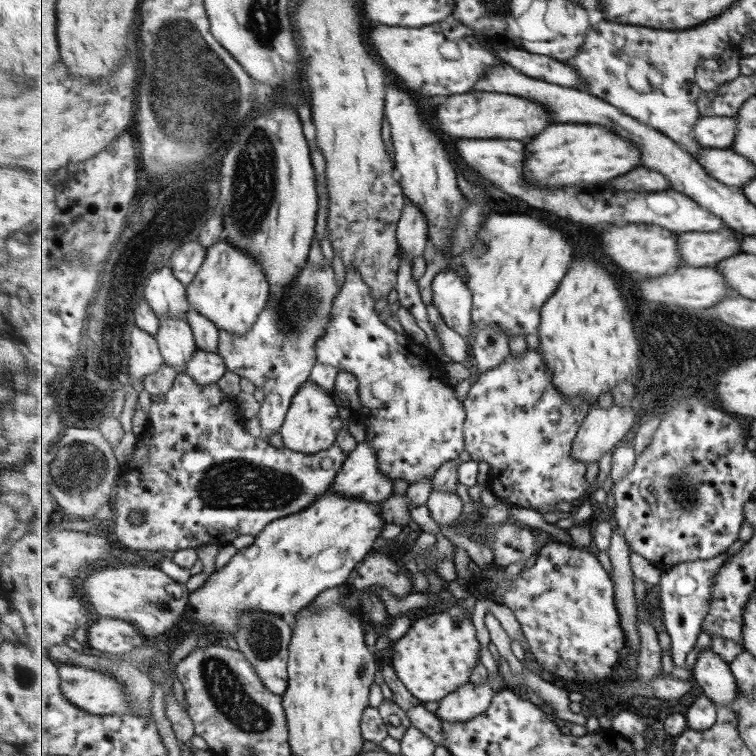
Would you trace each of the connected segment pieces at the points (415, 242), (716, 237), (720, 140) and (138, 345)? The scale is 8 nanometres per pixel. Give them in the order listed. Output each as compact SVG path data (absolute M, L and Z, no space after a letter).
M407 200L402 218L399 221L399 244L409 259L423 256L430 243L430 224L426 213L416 202Z
M692 232L679 236L679 253L683 254L683 265L694 267L714 266L731 256L743 254L737 233L727 238L717 232Z
M702 117L695 127L695 137L704 148L732 149L739 132L735 117Z
M140 326L133 327L130 375L144 384L146 376L155 374L164 364L158 340Z

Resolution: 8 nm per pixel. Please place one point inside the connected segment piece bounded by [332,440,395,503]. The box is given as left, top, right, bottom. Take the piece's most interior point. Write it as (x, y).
(361, 476)

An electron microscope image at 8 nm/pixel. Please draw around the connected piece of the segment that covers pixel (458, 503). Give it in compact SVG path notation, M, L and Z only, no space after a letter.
M434 490L428 500L428 507L433 517L439 524L460 527L463 500L455 492L437 492Z

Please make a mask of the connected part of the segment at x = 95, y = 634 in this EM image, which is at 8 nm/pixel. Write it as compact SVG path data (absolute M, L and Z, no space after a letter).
M114 617L98 618L87 634L89 651L99 655L122 657L143 647L147 640L131 622Z

